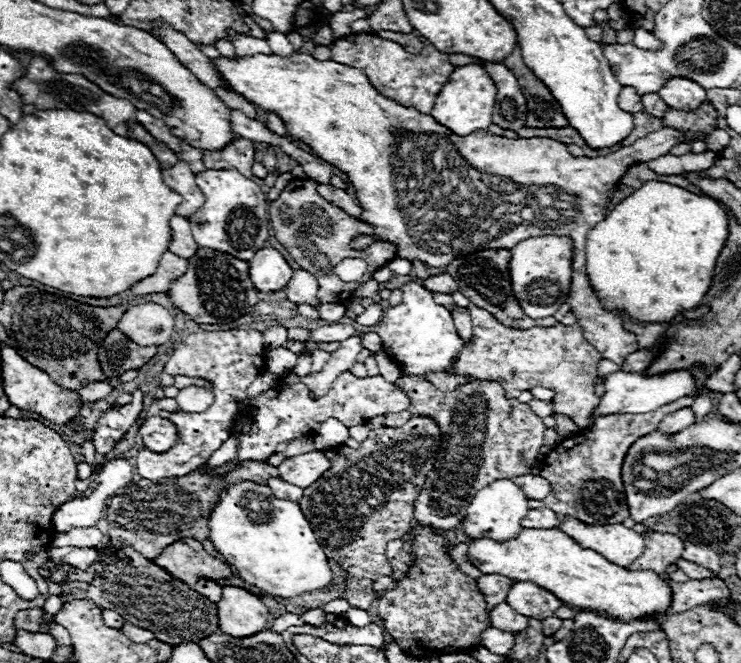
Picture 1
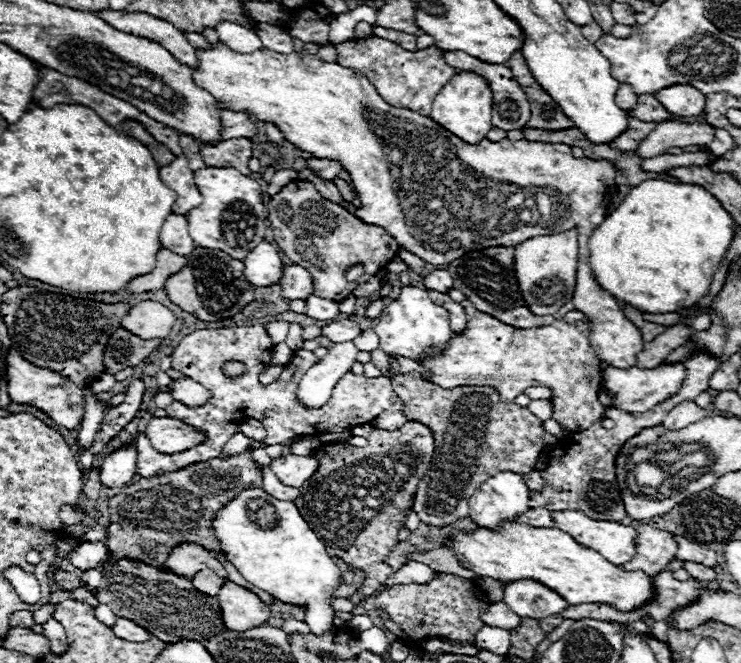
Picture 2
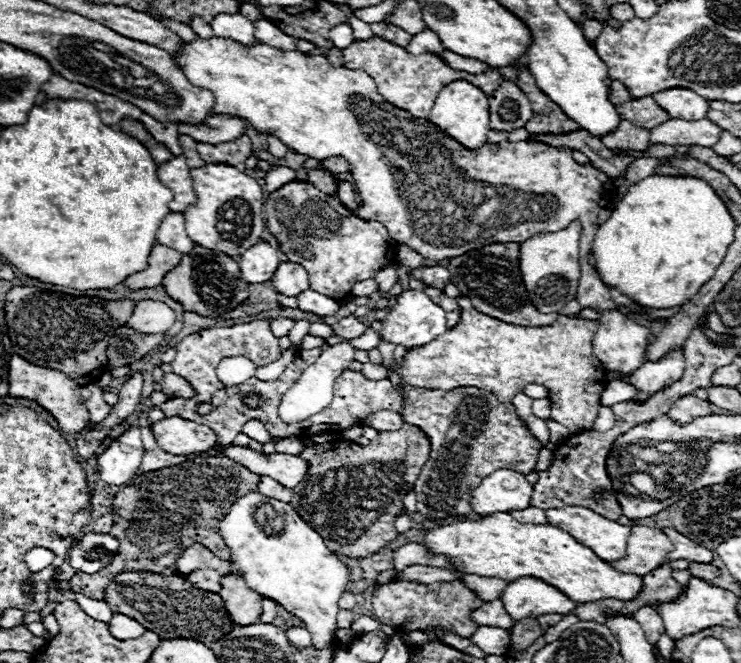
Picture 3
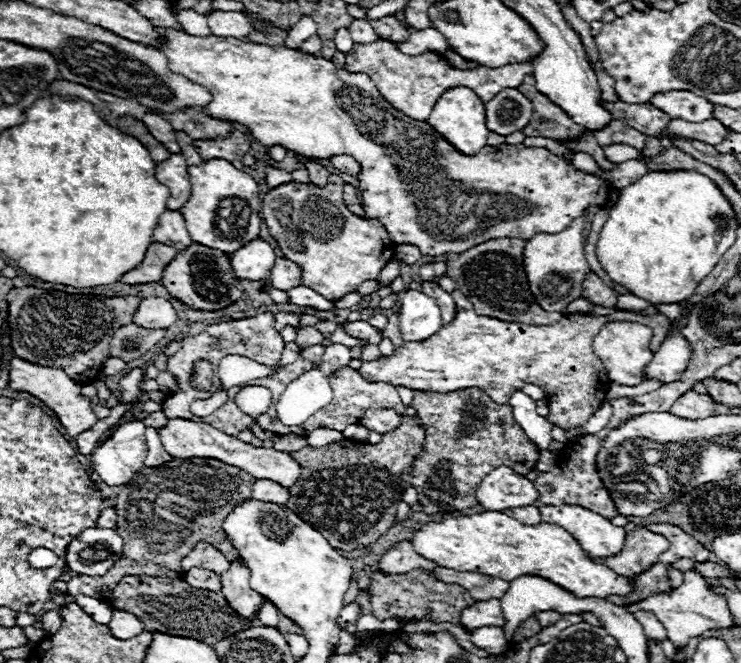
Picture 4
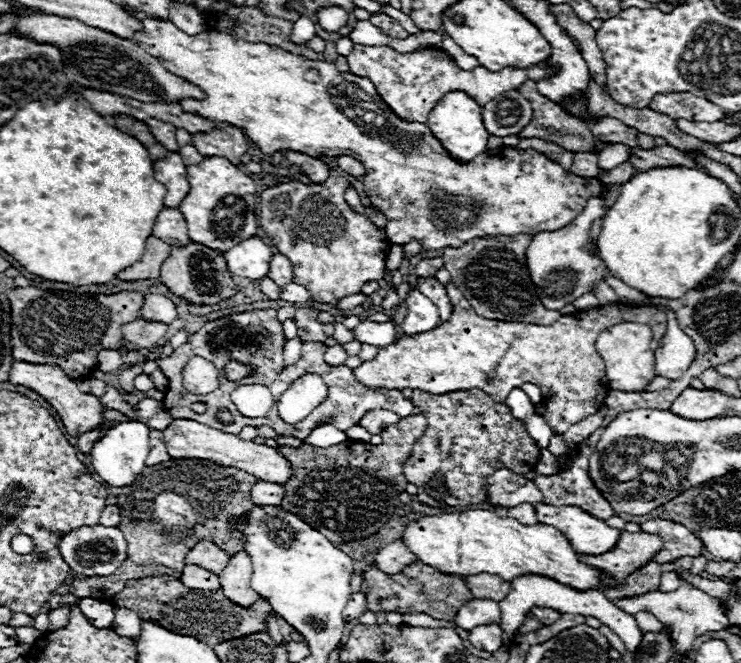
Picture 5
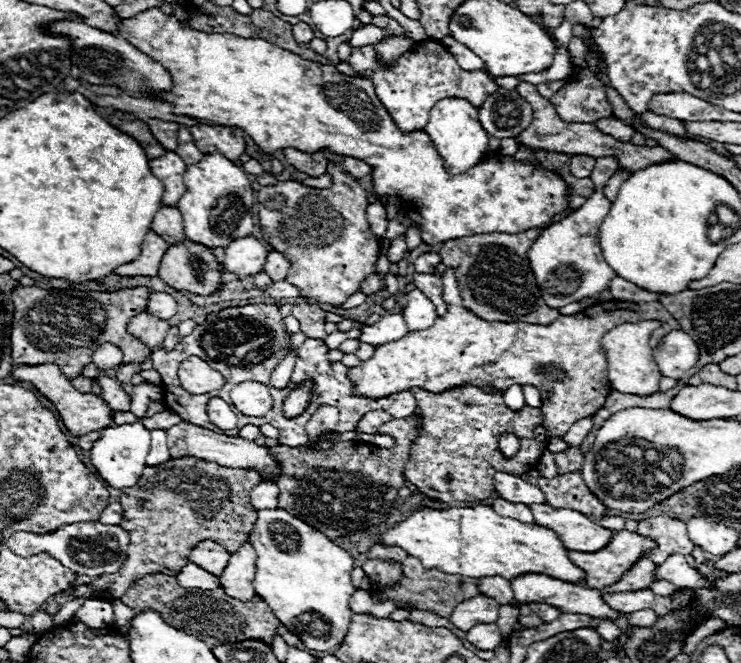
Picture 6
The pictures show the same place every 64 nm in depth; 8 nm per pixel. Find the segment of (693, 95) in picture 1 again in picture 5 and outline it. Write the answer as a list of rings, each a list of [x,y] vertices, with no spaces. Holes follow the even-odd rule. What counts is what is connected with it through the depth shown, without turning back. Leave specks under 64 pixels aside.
[[[668,92],[668,94],[656,94],[650,102],[650,108],[656,112],[662,112],[674,120],[684,118],[690,122],[716,122],[724,118],[722,108],[712,104],[706,98],[694,96],[690,92]]]

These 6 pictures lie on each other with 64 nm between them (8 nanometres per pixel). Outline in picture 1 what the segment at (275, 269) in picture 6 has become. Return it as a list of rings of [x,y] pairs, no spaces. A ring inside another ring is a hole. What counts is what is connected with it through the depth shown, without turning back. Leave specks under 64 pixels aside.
[[[294,270],[294,276],[290,284],[286,286],[286,294],[290,302],[296,304],[308,304],[308,306],[318,306],[318,282],[310,272],[306,270]]]

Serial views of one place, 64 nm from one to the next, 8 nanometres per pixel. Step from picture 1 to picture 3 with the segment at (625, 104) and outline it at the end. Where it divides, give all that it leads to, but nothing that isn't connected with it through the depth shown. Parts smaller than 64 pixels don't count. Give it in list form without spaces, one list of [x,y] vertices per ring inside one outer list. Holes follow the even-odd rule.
[[[612,80],[610,100],[612,100],[614,104],[622,104],[622,102],[630,102],[632,98],[630,98],[630,92],[628,92],[628,88],[626,88],[622,82],[618,82],[618,80]]]

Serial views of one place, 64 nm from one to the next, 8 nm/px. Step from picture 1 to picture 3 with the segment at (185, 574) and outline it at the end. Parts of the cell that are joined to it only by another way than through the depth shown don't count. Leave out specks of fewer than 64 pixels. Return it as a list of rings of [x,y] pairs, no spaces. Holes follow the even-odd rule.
[[[194,544],[194,546],[186,548],[176,560],[178,574],[190,574],[190,570],[198,570],[198,566],[210,566],[212,570],[218,570],[218,574],[222,574],[222,576],[226,576],[230,572],[230,562],[216,558],[216,554],[210,552],[208,548],[204,548],[202,544]]]

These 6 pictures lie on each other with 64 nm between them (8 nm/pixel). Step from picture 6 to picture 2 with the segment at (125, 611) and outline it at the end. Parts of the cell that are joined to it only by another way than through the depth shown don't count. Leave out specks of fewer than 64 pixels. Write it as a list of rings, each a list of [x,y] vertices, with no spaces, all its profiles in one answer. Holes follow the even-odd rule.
[[[118,618],[116,626],[112,630],[114,630],[116,636],[120,636],[124,640],[130,640],[130,642],[146,642],[150,638],[150,634],[144,628],[140,628],[138,624],[134,624],[126,618]]]

